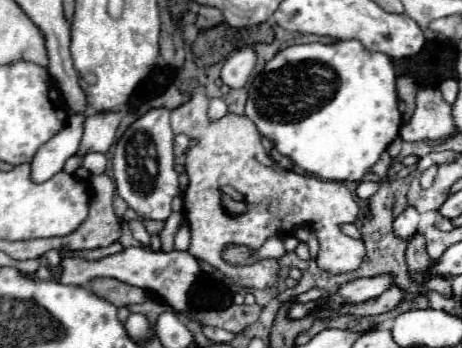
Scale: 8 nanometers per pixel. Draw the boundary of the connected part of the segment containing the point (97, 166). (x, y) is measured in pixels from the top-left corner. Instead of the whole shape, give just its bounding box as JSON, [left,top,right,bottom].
[82,154,106,176]

